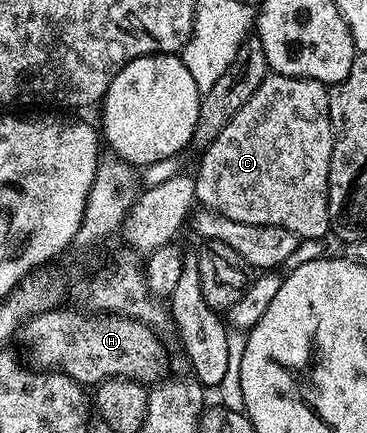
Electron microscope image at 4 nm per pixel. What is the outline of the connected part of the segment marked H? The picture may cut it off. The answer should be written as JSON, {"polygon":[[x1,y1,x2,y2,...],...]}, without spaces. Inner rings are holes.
{"polygon":[[55,309,38,313,31,319,25,320,18,331,18,339,24,342,31,362,37,368,46,371,61,371,69,375,75,383,95,385,103,379,133,379,145,385,155,384,165,378,168,367,168,351,159,339,157,332,147,323,136,319,128,319,124,315,106,315,103,313,83,313,75,315,72,311]]}

